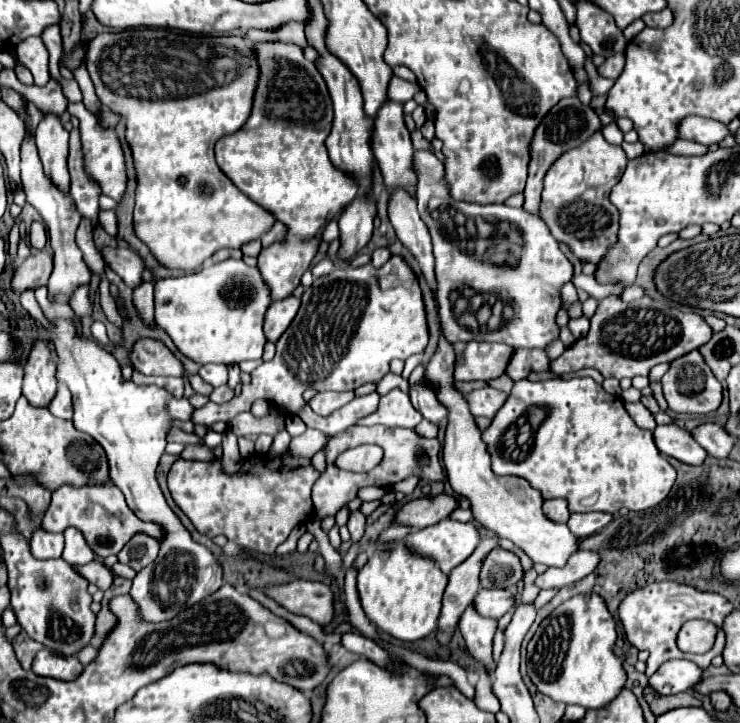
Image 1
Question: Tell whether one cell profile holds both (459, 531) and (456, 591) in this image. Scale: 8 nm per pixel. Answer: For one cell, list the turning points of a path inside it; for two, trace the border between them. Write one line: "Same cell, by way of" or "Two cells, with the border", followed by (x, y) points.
Two cells, with the border (448, 576), (459, 564), (467, 560), (479, 545), (479, 530), (473, 521)

